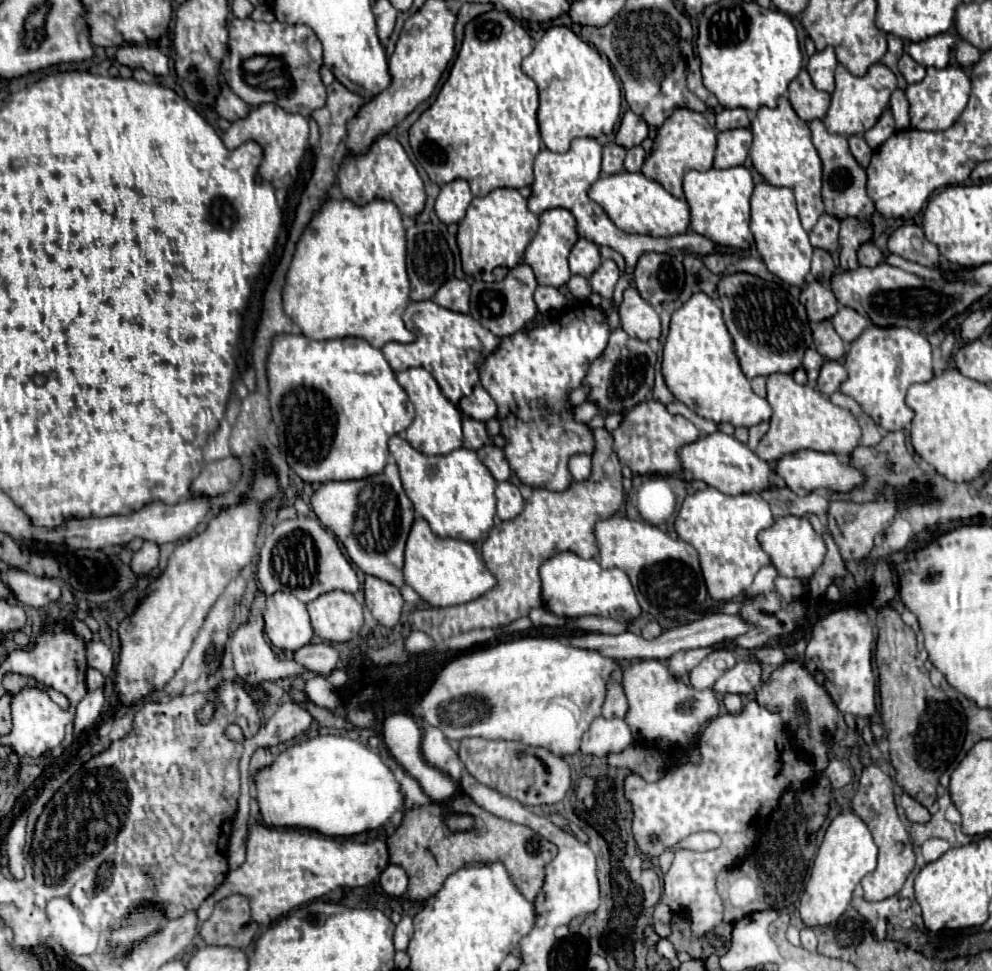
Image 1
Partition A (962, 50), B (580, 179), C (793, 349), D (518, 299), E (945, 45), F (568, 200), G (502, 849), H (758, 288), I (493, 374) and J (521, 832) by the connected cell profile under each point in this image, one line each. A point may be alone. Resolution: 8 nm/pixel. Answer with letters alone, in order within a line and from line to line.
A
B F
C H
D
E
G J
I

